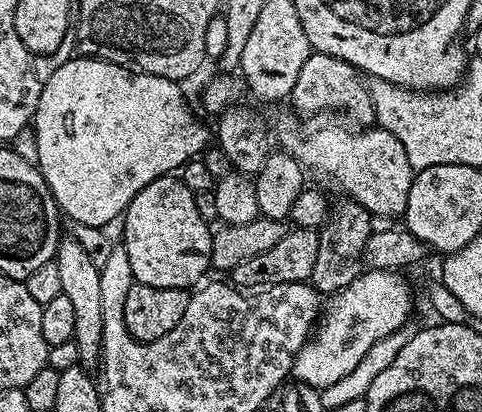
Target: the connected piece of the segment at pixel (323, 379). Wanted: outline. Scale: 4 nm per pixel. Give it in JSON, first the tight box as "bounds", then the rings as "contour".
{"bounds":[293,269,411,390],"contour":[[[367,269],[349,287],[326,298],[317,328],[295,356],[293,377],[296,382],[321,390],[349,375],[369,347],[381,339],[400,332],[411,313],[411,285],[398,272],[389,269]]]}

